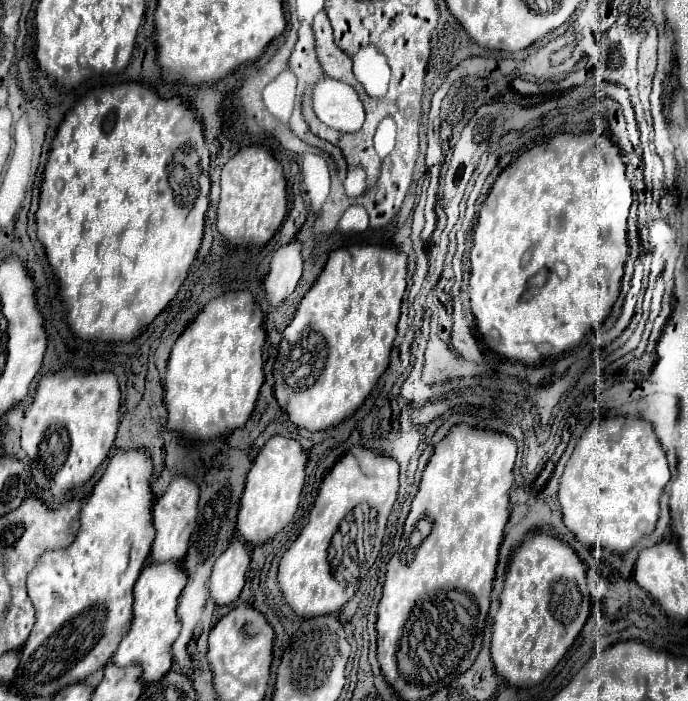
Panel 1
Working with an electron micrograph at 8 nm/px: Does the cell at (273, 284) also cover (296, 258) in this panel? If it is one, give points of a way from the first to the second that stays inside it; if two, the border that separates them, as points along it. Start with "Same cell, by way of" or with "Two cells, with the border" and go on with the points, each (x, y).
Same cell, by way of (286, 272)

